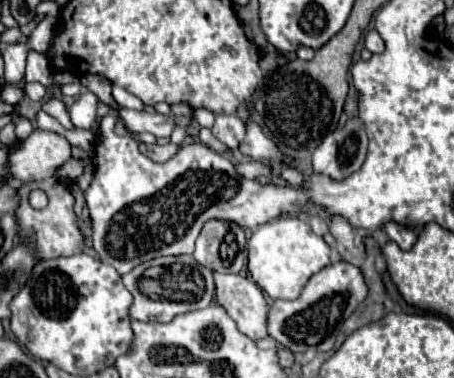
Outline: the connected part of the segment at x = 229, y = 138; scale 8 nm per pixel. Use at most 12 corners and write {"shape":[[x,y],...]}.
{"shape":[[216,116],[212,134],[234,150],[246,126],[238,116]]}

